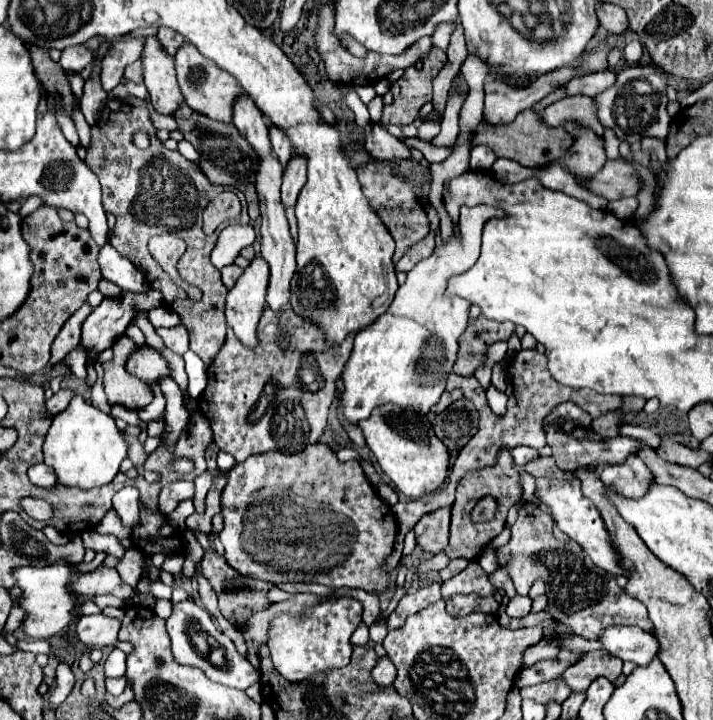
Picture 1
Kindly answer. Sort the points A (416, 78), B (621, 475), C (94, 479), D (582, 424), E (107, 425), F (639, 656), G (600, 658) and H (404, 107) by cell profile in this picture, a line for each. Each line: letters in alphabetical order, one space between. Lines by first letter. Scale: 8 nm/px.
A H
B
C E
D
F
G

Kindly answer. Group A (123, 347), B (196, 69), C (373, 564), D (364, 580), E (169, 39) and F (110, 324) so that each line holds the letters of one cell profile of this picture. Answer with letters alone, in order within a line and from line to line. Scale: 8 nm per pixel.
A
B
C D
E
F

